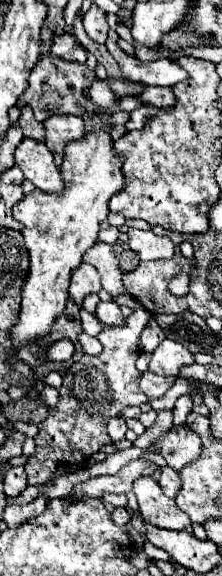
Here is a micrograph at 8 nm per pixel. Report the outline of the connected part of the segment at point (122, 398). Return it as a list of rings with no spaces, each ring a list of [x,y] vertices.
[[[137,303],[133,315],[127,317],[123,327],[105,327],[101,331],[99,341],[103,343],[103,351],[99,355],[83,355],[71,365],[59,389],[61,399],[55,407],[49,407],[47,419],[41,421],[35,437],[37,449],[25,463],[29,485],[49,481],[53,477],[53,469],[57,465],[65,465],[67,459],[73,461],[75,455],[89,459],[103,445],[111,443],[107,435],[107,423],[111,417],[121,415],[121,411],[129,405],[147,403],[147,397],[139,389],[141,373],[135,367],[135,361],[141,355],[139,335],[147,321],[149,313],[141,307],[141,303]]]

